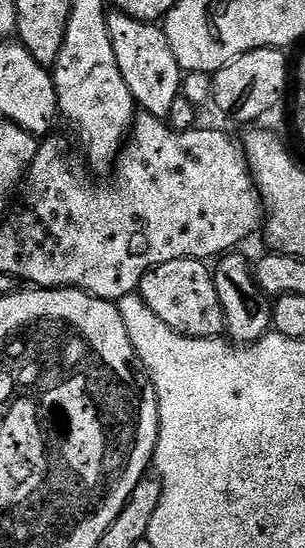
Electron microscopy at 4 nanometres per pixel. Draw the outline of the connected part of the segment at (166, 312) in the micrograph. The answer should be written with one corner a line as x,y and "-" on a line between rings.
178,259
170,263
162,263
157,269
151,269
146,275
142,275
138,296
144,300
146,307
150,307
150,311
154,311
154,315
158,315
158,319
162,319
162,323
166,323
182,335
210,339
219,338
225,332
222,299
218,299
218,287
214,287
212,269
205,262

